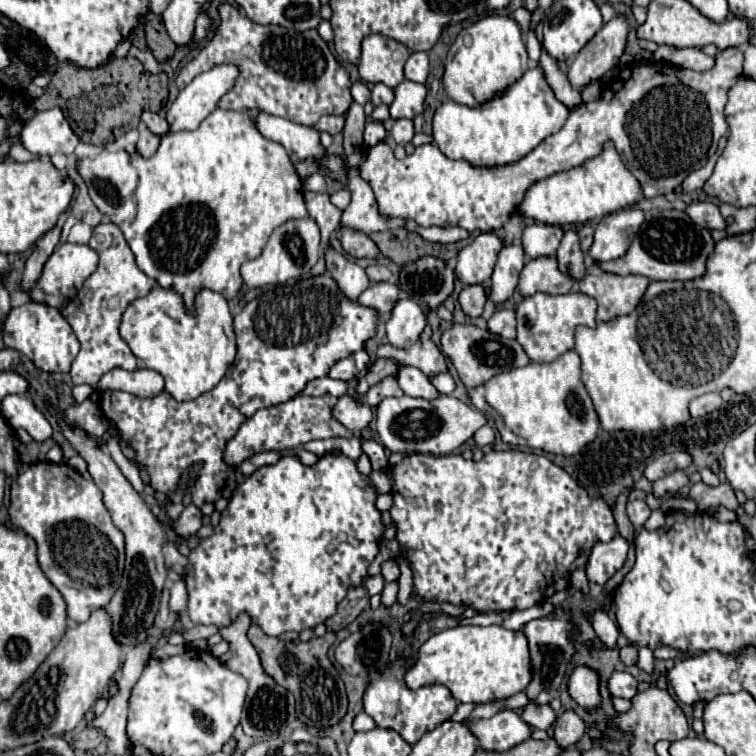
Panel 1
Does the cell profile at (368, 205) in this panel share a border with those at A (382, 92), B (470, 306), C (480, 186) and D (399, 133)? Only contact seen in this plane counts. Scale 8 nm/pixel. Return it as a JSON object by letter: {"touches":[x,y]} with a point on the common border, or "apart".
{"A":"apart","B":"apart","C":{"touches":[371,188]},"D":"apart"}

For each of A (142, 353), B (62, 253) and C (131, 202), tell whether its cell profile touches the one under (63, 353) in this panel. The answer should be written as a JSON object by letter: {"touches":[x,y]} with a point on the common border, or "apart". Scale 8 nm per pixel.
{"A":"apart","B":{"touches":[49,305]},"C":"apart"}

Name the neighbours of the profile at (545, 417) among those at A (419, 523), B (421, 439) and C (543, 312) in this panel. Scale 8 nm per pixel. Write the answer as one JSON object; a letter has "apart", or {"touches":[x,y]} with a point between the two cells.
{"A":{"touches":[530,450]},"B":{"touches":[479,410]},"C":{"touches":[552,360]}}

